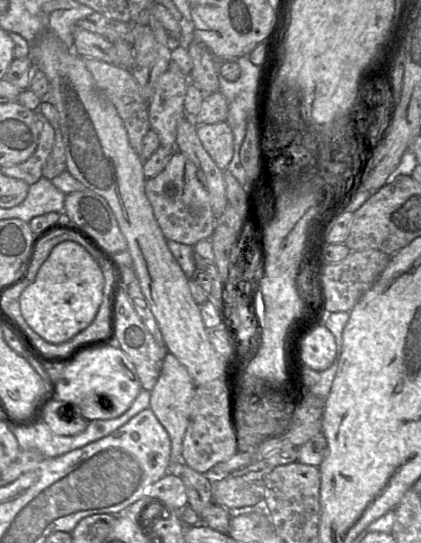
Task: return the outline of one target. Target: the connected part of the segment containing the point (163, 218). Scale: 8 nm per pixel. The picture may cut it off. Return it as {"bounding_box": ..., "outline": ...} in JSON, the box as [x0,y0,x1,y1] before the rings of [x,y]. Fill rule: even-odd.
{"bounding_box":[145,150,216,246],"outline":[[[175,150],[165,168],[155,177],[145,180],[145,194],[154,217],[167,240],[194,246],[202,239],[210,239],[216,226],[210,195],[197,177],[193,162]]]}

